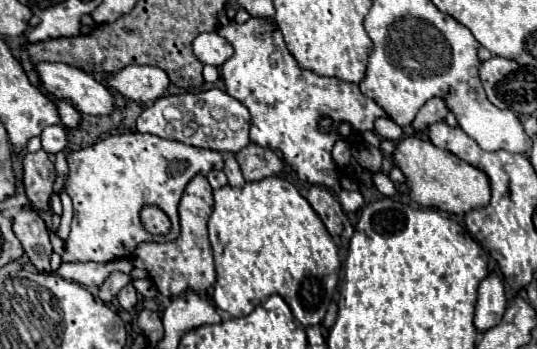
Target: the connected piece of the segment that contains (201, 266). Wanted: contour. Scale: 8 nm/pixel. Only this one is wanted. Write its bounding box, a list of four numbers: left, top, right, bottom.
[133,175,215,297]

